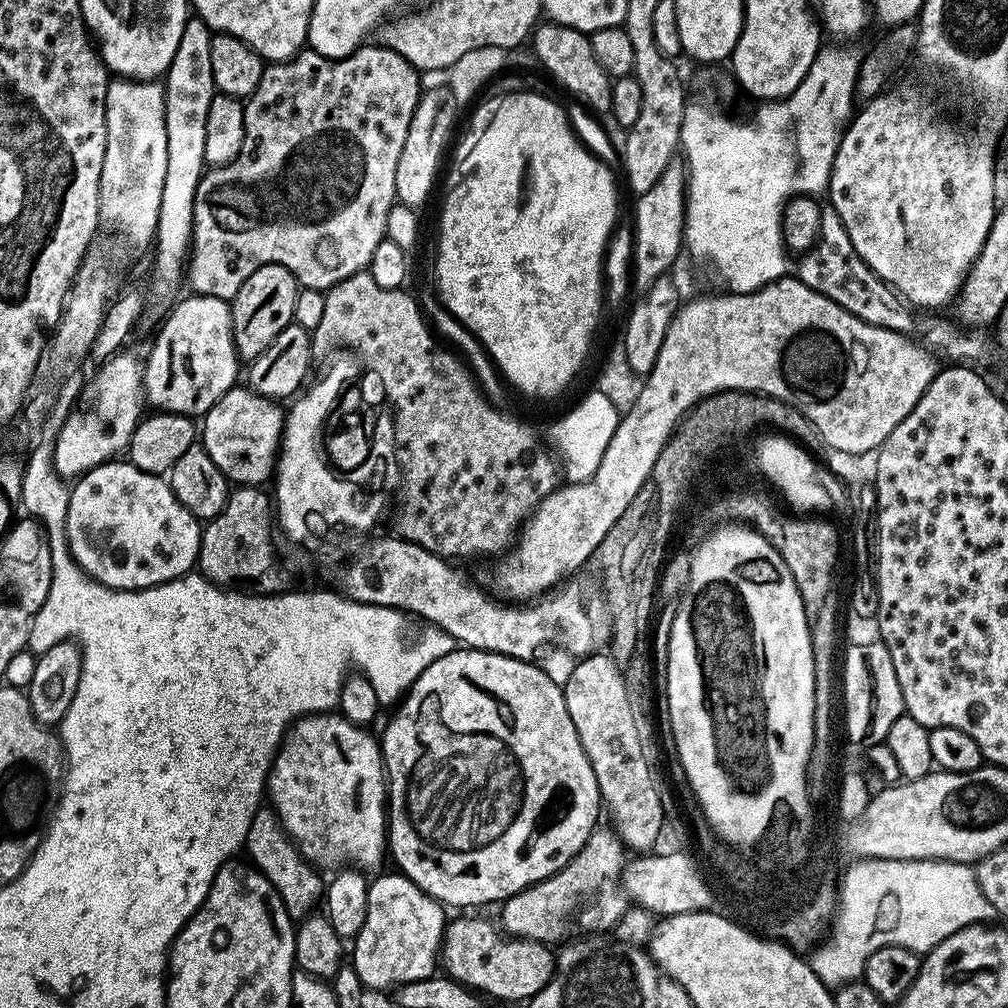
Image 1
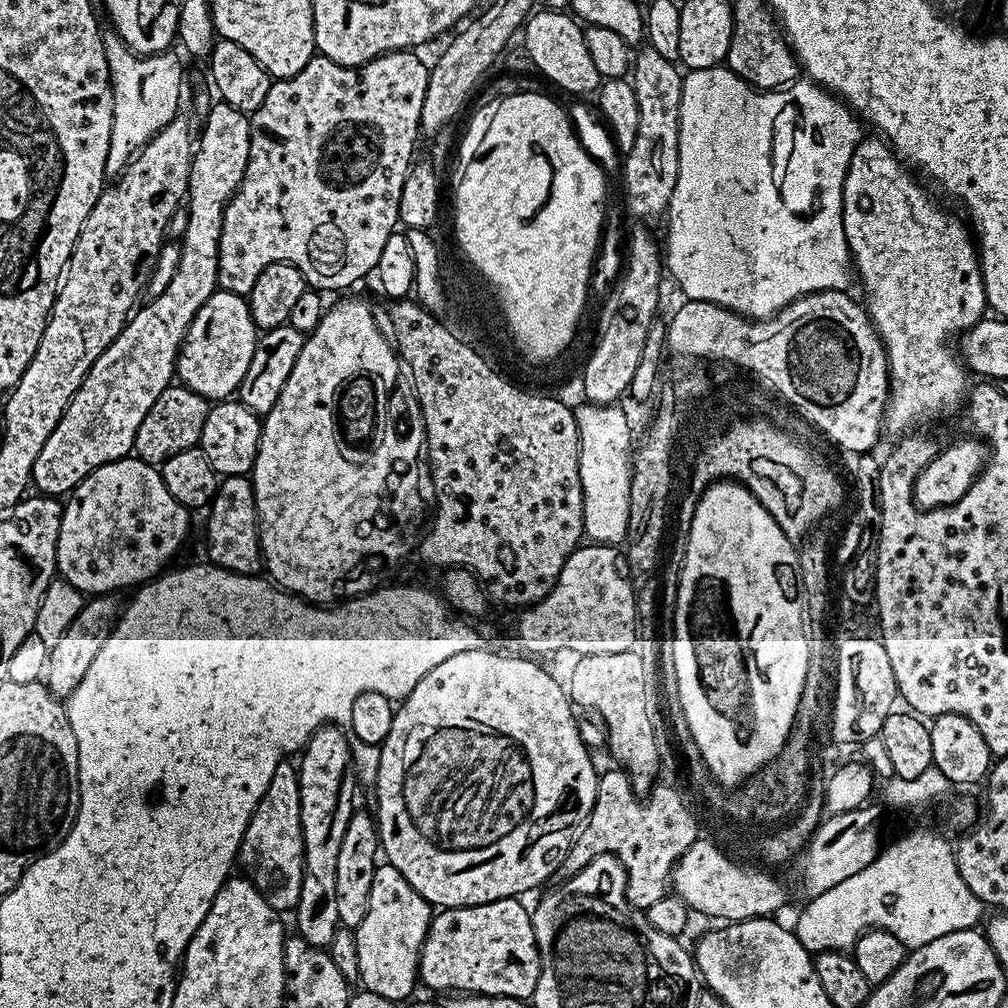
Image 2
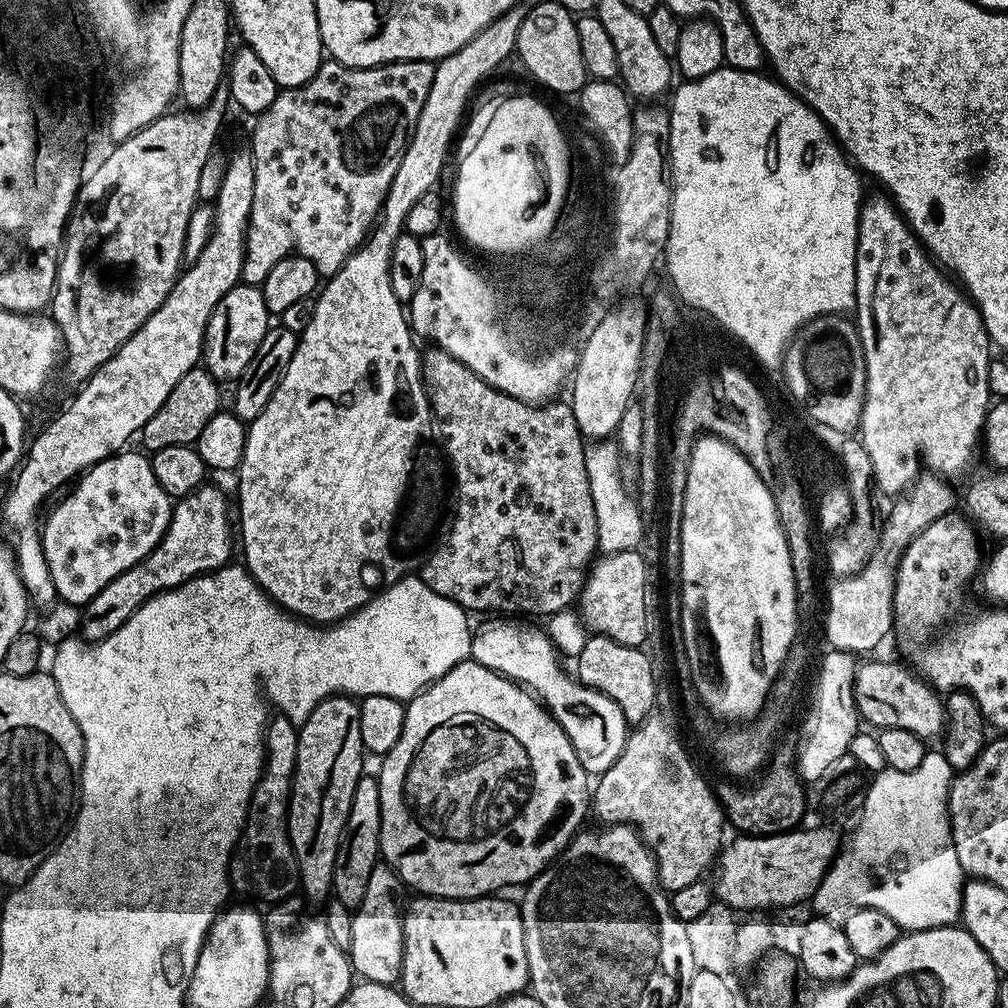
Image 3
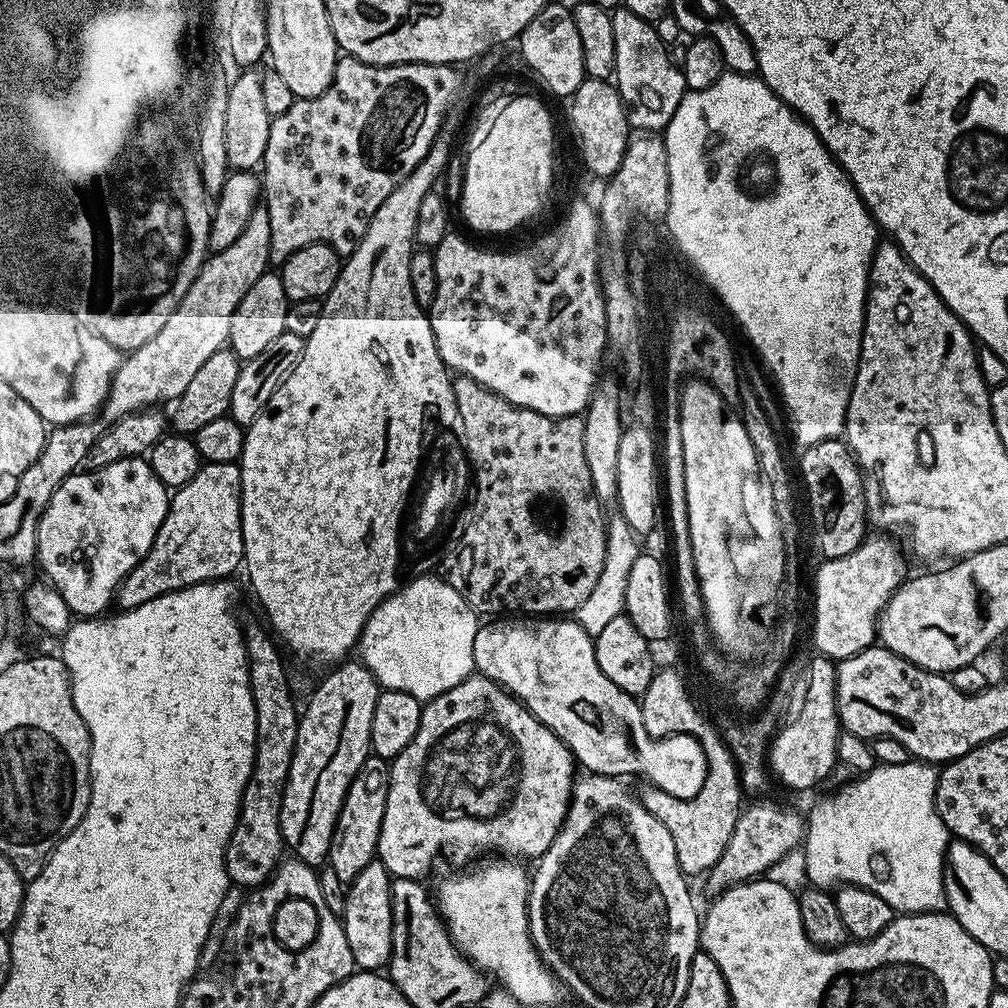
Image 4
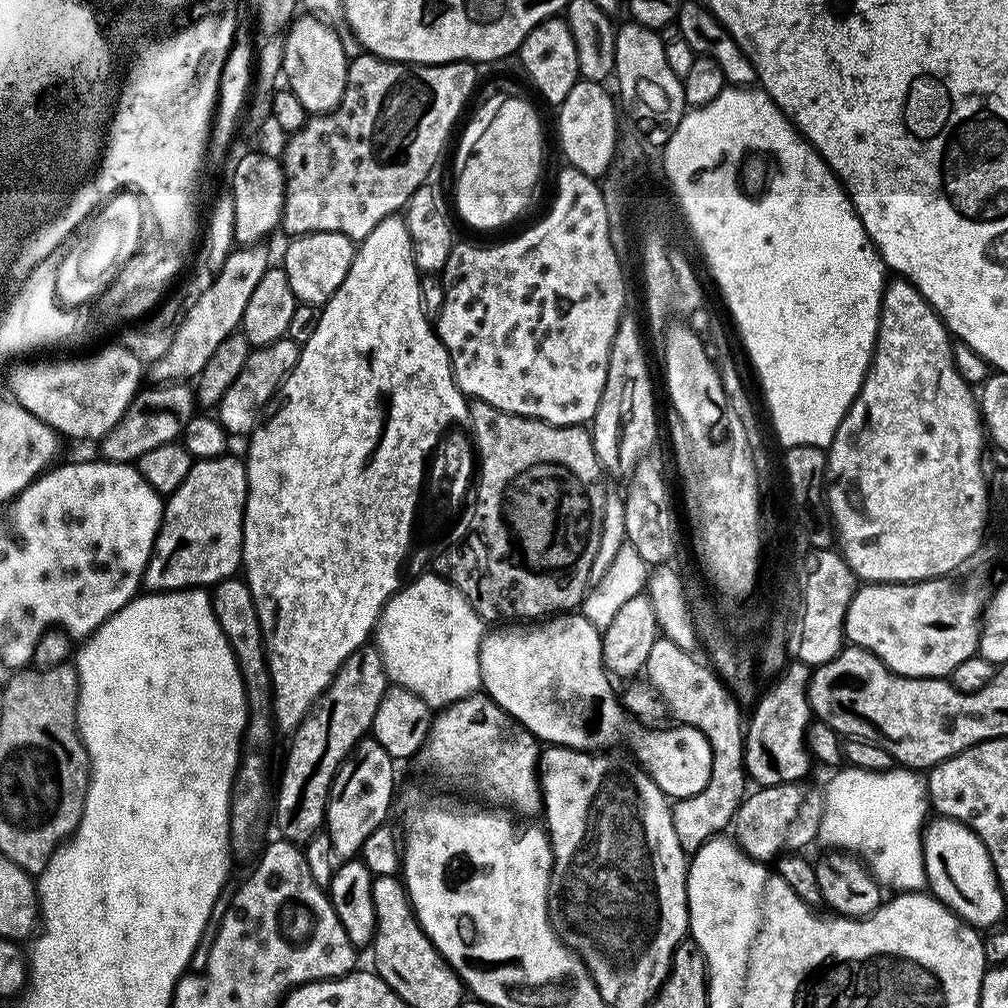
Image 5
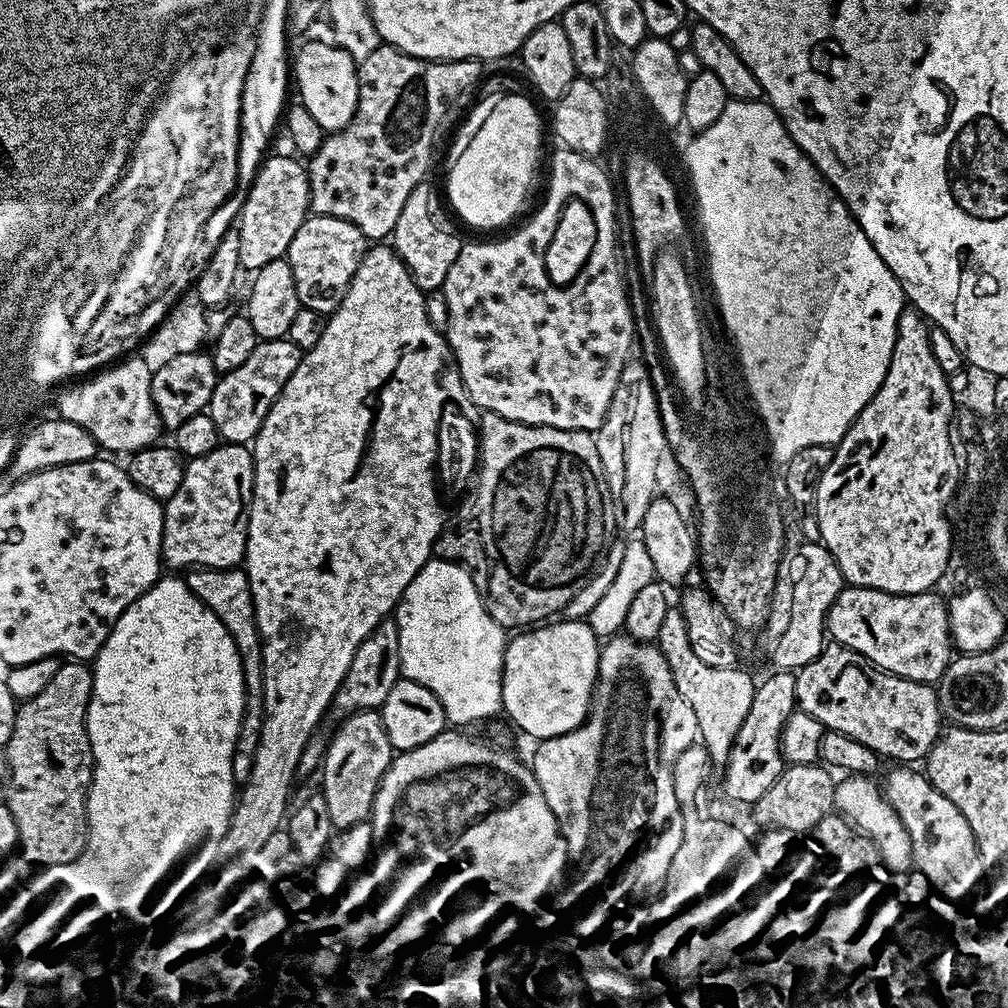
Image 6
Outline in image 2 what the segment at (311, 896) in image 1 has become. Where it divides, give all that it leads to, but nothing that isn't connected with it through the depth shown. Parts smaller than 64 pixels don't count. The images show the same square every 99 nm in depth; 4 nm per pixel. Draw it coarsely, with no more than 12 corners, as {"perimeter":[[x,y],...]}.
{"perimeter":[[281,762],[238,857],[278,914],[304,873],[300,774]]}

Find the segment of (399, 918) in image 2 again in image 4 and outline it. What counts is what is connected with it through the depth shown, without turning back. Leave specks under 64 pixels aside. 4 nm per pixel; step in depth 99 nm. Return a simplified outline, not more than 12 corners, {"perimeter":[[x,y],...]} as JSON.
{"perimeter":[[378,858],[354,878],[342,923],[360,970],[392,958],[392,882]]}

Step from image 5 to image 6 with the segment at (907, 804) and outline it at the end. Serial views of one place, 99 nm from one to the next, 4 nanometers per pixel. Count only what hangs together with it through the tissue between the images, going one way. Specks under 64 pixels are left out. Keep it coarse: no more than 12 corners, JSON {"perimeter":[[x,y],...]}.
{"perimeter":[[864,774],[836,785],[835,811],[874,841],[889,872],[914,864],[895,806]]}

